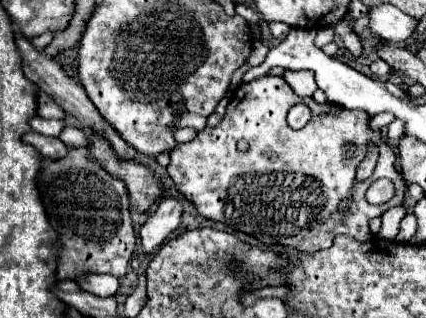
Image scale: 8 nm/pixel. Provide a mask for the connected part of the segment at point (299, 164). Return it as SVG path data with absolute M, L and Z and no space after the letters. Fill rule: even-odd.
M263 76L235 90L219 126L205 128L195 140L177 144L171 150L167 172L177 190L203 218L223 222L263 244L283 244L291 250L315 252L331 248L337 234L365 242L371 240L369 220L403 204L405 198L405 180L395 170L393 150L367 124L369 116L365 112L299 98L283 78ZM299 102L309 106L311 120L305 128L293 130L287 124L287 112ZM239 140L247 142L247 150L237 148ZM345 142L359 146L357 158L343 160L341 150ZM369 144L379 148L379 160L373 176L357 184L355 170L365 158ZM379 178L389 178L395 184L395 196L375 206L367 202L365 192ZM351 192L359 192L359 204L351 204L351 212L341 220L337 206Z

